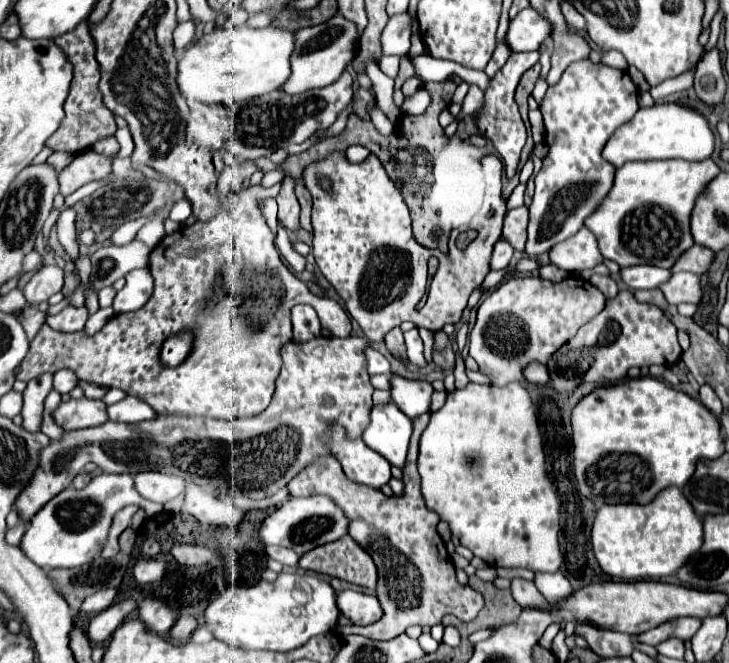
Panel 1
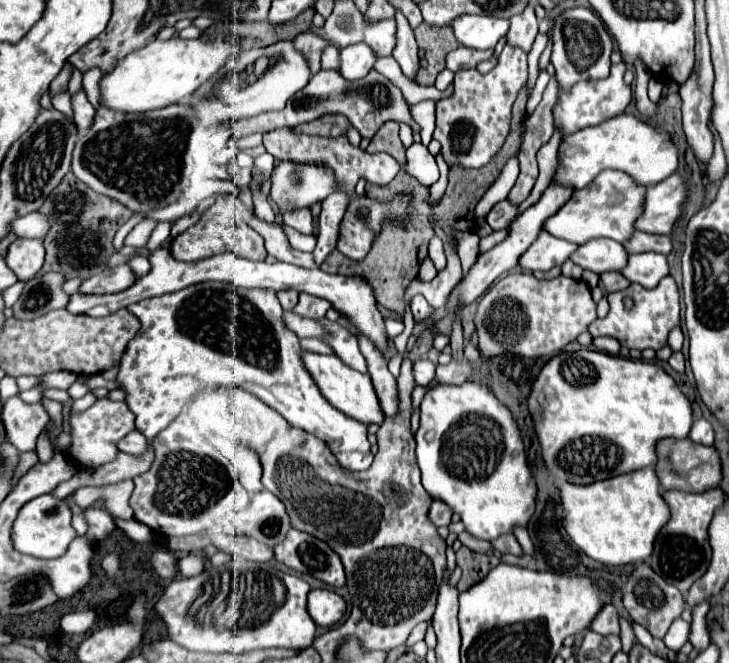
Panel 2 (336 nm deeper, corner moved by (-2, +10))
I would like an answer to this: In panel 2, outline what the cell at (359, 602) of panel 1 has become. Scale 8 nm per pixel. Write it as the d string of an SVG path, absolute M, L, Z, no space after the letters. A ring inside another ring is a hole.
M316 588L310 590L310 600L308 600L308 608L310 608L310 616L318 626L330 628L334 624L338 624L344 614L346 614L346 600L326 588Z

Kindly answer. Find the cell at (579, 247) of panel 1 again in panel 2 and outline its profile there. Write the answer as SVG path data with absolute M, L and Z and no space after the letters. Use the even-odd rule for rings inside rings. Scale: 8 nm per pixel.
M542 232L538 240L522 254L520 268L550 270L554 266L562 266L576 250L578 250L578 244L556 238L550 232Z

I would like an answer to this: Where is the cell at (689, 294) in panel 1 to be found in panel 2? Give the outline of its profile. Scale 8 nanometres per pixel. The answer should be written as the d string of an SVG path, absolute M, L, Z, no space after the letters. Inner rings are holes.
M644 252L644 254L630 254L630 260L622 274L644 288L654 288L662 278L670 276L670 266L666 256L656 252Z

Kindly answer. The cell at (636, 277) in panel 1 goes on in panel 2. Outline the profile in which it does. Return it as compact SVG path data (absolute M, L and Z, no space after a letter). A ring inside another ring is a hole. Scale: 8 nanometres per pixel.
M590 240L590 244L582 244L578 252L570 258L586 270L596 274L602 272L620 272L626 266L628 252L616 240Z

